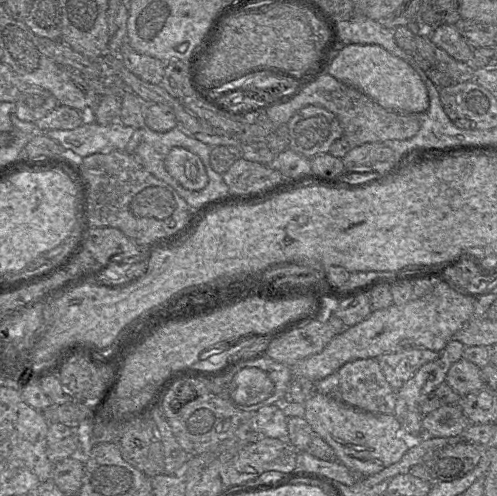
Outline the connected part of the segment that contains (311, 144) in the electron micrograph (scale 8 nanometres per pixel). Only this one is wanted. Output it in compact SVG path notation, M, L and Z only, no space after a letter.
M307 105L298 110L287 126L289 149L308 158L328 153L332 143L344 136L337 117L317 105Z

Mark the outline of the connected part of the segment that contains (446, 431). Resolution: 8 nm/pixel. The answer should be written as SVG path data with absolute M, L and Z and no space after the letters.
M444 404L423 416L423 436L461 437L463 431L472 424L459 404Z

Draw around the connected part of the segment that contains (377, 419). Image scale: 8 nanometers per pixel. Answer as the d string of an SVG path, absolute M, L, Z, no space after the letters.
M314 391L305 401L304 418L334 450L337 460L361 477L398 462L411 445L394 414L367 412Z

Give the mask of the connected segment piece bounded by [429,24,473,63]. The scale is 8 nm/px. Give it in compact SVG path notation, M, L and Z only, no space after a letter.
M441 24L429 30L430 40L454 59L470 63L473 48L463 39L455 25Z

